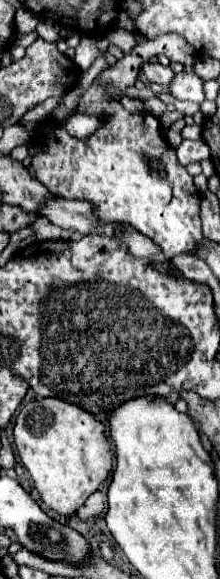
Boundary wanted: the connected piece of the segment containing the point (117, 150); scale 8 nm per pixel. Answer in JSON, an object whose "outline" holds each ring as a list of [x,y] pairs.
{"outline":[[[93,80],[93,84],[83,92],[79,98],[79,104],[73,114],[89,114],[89,116],[101,116],[103,124],[93,132],[89,138],[75,138],[65,130],[65,124],[69,116],[63,120],[49,120],[37,126],[35,130],[35,142],[39,146],[39,152],[33,156],[31,166],[35,170],[35,178],[49,188],[51,194],[67,198],[67,200],[89,200],[97,206],[97,216],[105,222],[123,222],[131,224],[155,244],[159,244],[165,252],[165,256],[171,260],[175,254],[181,252],[195,252],[197,242],[203,238],[201,222],[199,222],[199,202],[201,194],[193,184],[193,176],[187,174],[185,166],[179,164],[175,156],[175,148],[169,146],[161,132],[161,122],[149,114],[149,112],[129,112],[119,102],[107,96],[105,86],[99,80]]]}

